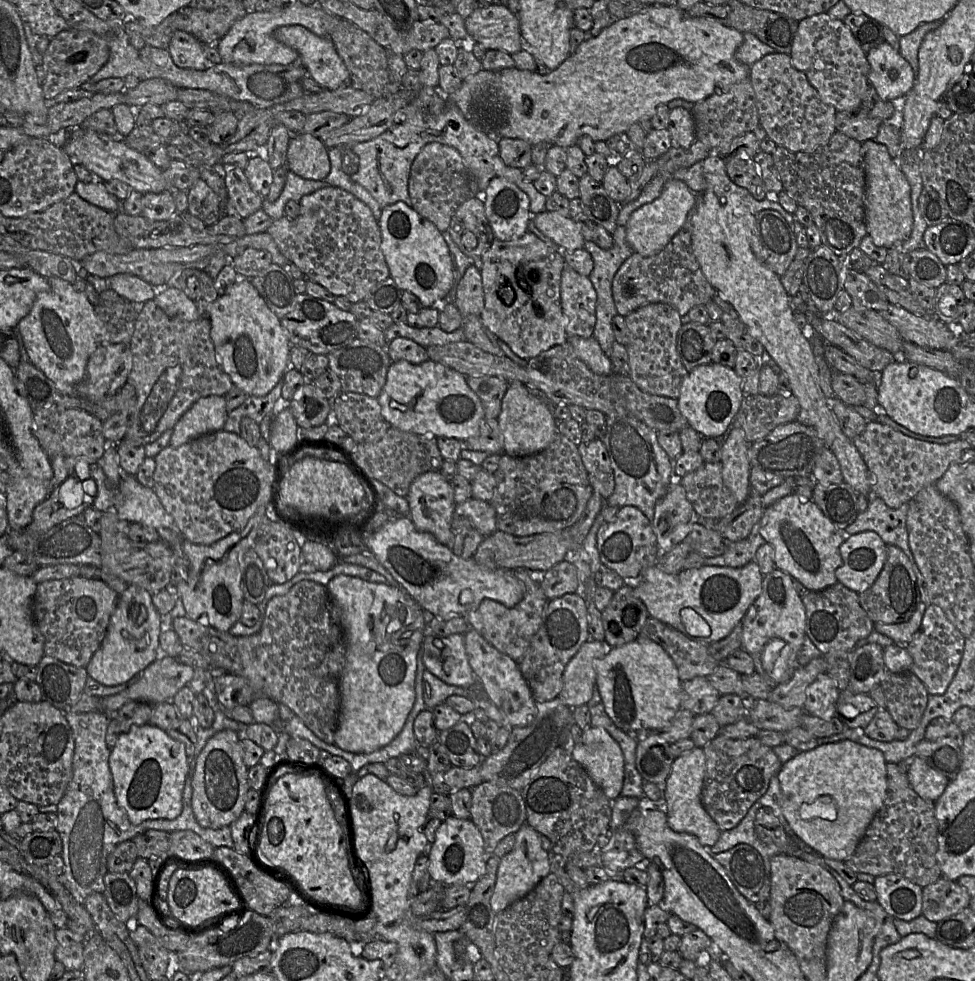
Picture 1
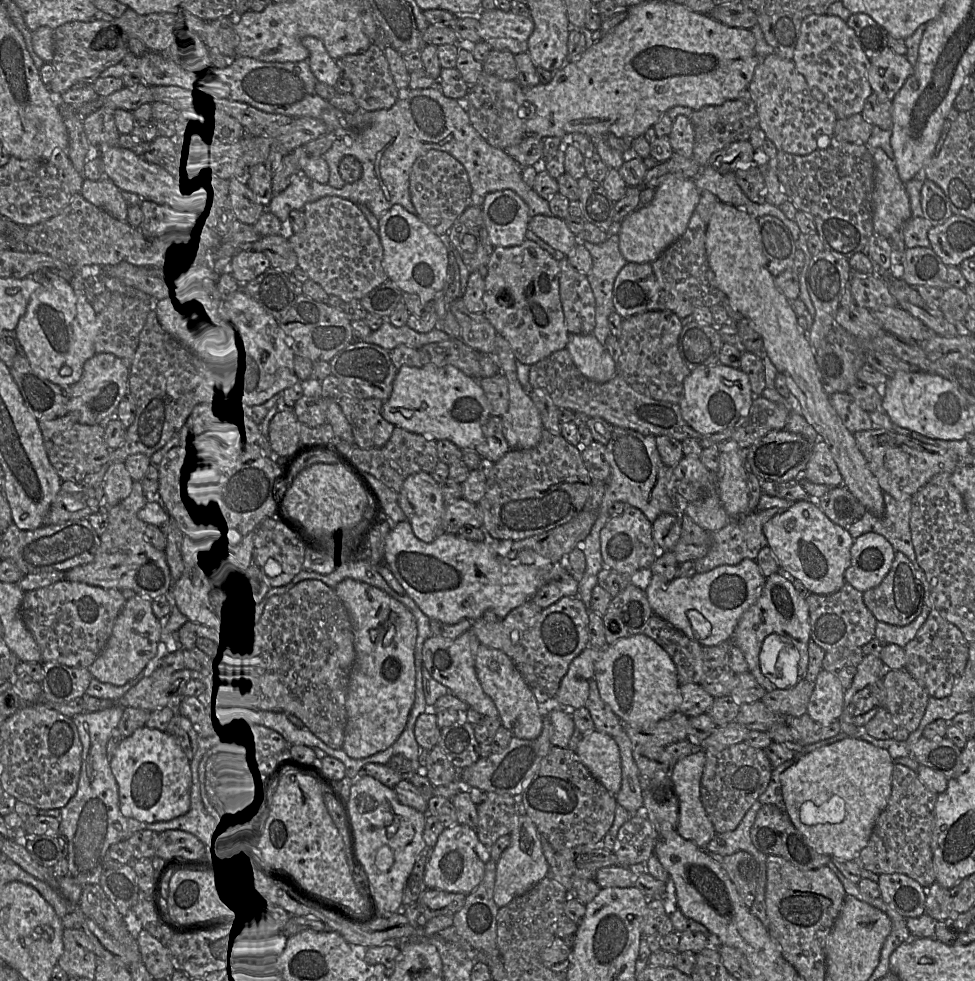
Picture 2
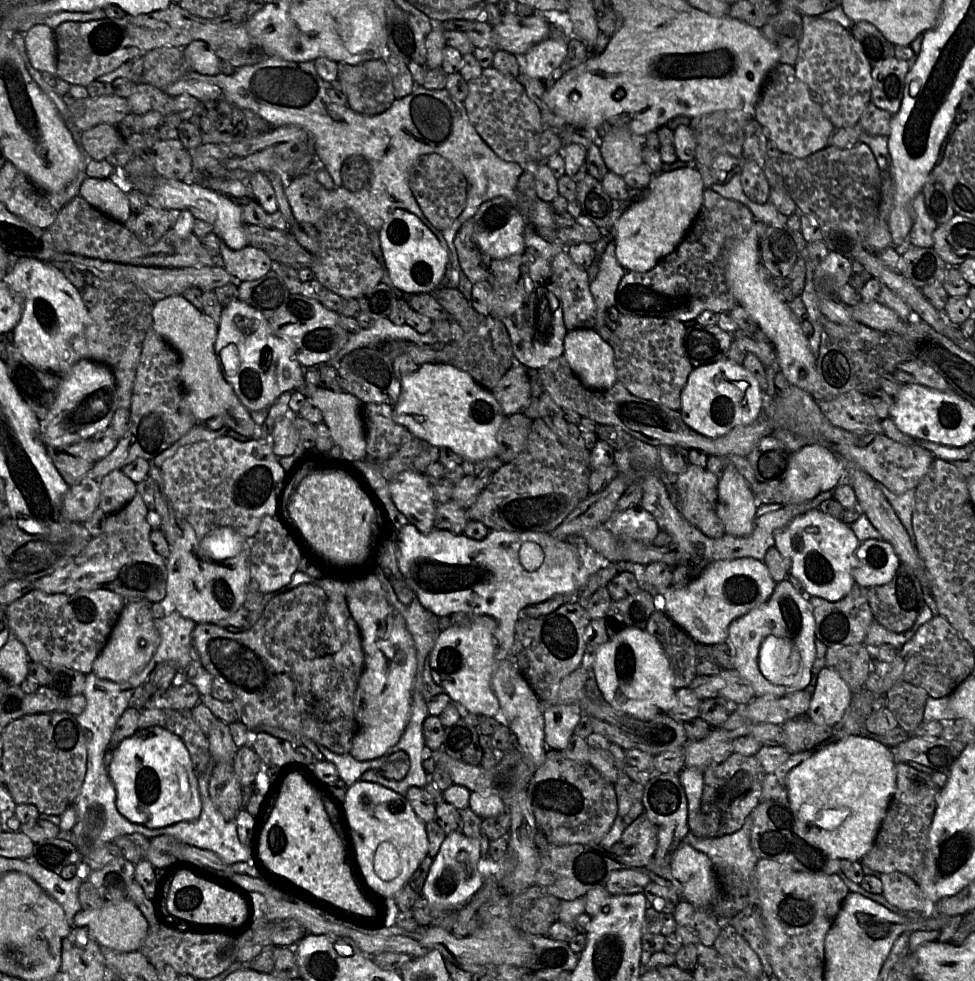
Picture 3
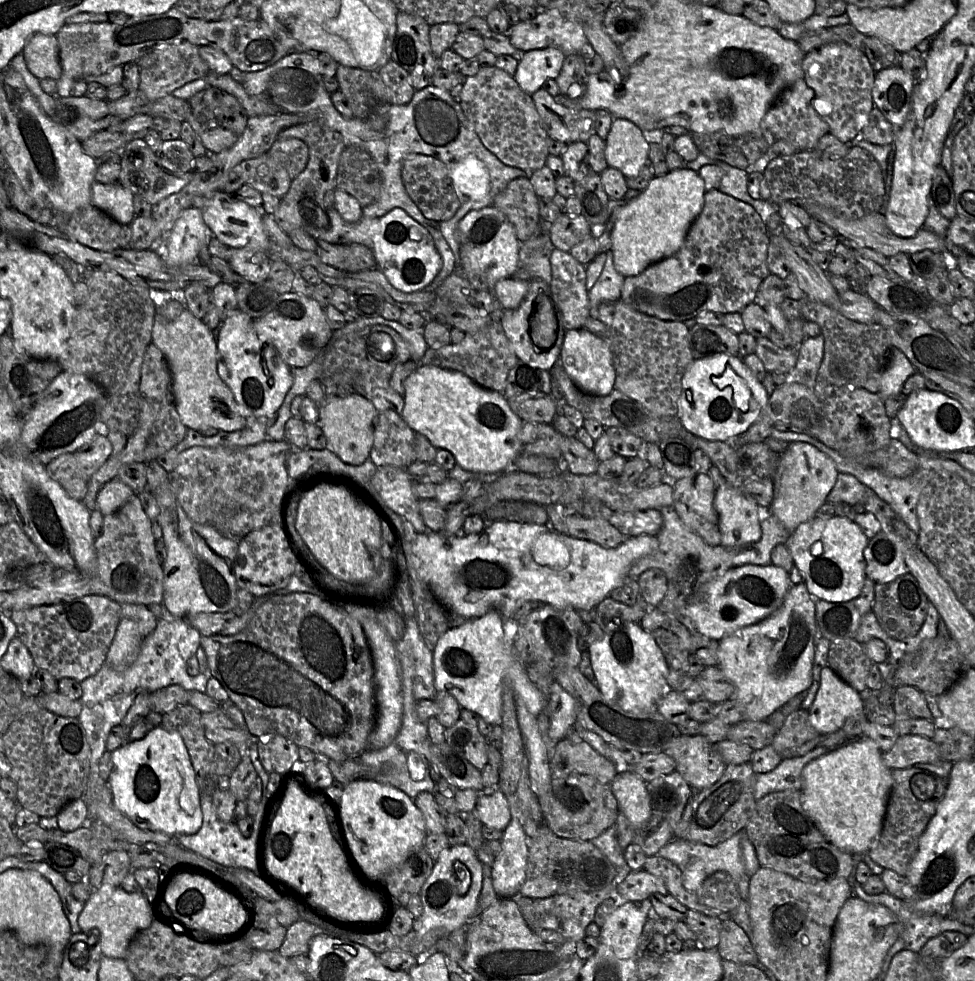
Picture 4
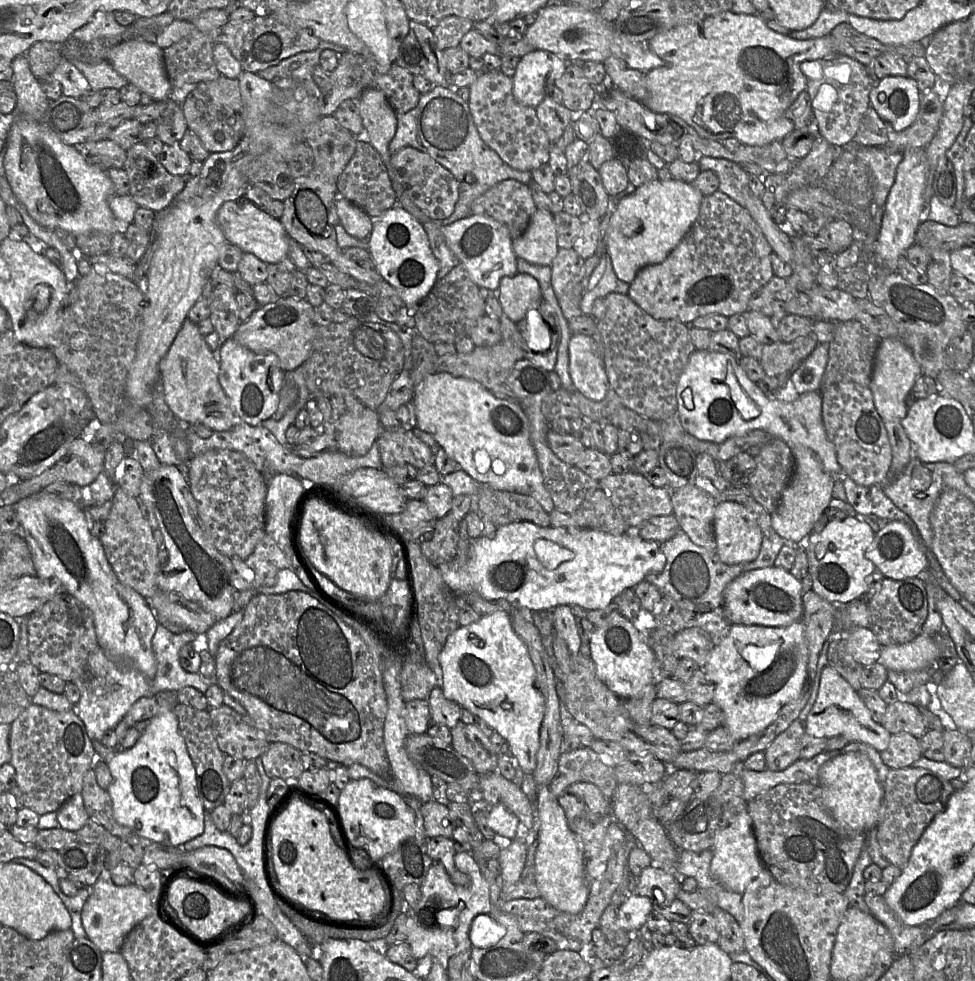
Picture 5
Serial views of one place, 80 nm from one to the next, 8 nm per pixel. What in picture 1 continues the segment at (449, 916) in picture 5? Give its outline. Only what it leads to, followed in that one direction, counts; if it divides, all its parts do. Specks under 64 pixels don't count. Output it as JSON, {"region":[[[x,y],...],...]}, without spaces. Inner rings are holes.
{"region":[[[454,815],[438,827],[428,858],[428,871],[433,883],[444,886],[472,886],[485,874],[488,859],[482,835],[476,824],[471,819],[460,819]]]}

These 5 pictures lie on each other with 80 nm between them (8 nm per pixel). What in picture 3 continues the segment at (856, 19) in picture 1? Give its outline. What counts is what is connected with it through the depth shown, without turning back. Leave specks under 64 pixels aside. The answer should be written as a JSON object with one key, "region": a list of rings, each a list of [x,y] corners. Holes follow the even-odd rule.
{"region":[[[866,21],[853,23],[850,32],[860,44],[872,67],[882,60],[895,56],[895,45],[871,23]]]}

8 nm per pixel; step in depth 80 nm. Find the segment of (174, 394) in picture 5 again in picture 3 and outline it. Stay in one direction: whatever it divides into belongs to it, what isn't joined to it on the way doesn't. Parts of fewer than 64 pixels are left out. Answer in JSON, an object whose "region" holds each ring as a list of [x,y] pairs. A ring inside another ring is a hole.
{"region":[[[182,295],[155,301],[153,329],[180,355],[183,401],[198,424],[221,417],[224,426],[252,439],[261,438],[262,426],[256,425],[251,412],[241,403],[232,386],[225,380],[216,357],[218,325]]]}

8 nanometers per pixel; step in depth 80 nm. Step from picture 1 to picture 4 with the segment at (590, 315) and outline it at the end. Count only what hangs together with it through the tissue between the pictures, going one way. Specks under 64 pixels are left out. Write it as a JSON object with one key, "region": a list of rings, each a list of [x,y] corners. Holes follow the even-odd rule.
{"region":[[[554,248],[550,253],[552,281],[550,290],[566,330],[580,329],[590,317],[586,288],[586,266],[569,252]]]}

